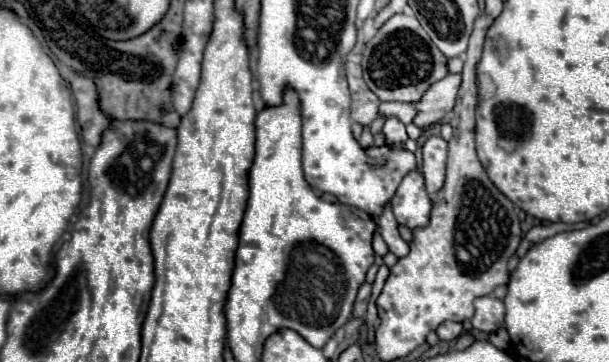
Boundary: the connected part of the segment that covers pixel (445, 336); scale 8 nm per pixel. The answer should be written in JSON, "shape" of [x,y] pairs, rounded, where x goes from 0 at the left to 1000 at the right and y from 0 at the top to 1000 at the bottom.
{"shape":[[[732,887],[729,898],[722,898],[716,909],[716,920],[719,920],[719,931],[726,942],[745,942],[745,936],[752,936],[759,925],[759,914],[762,914],[759,892],[745,892],[745,887]]]}

